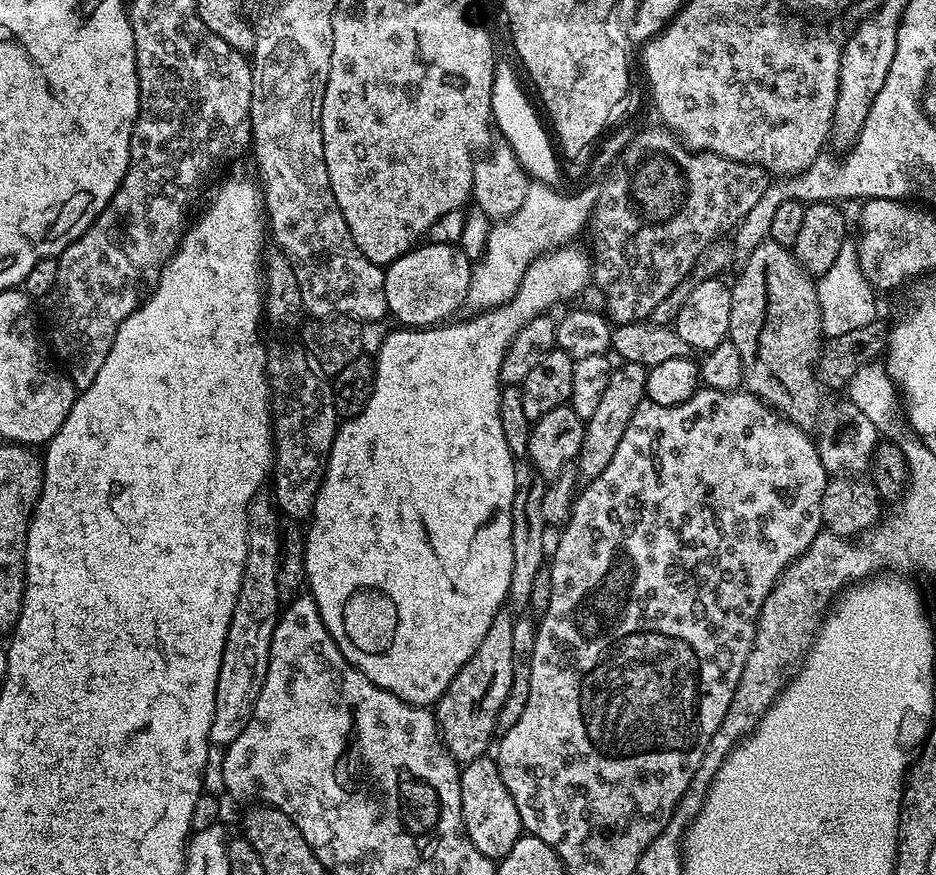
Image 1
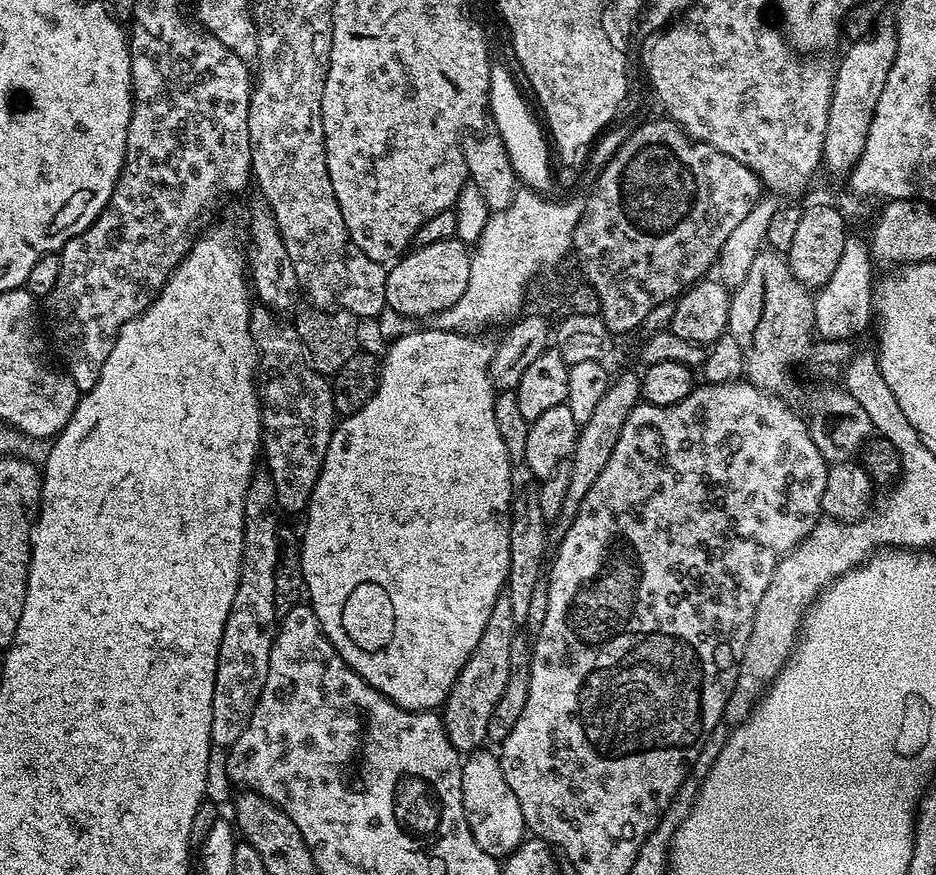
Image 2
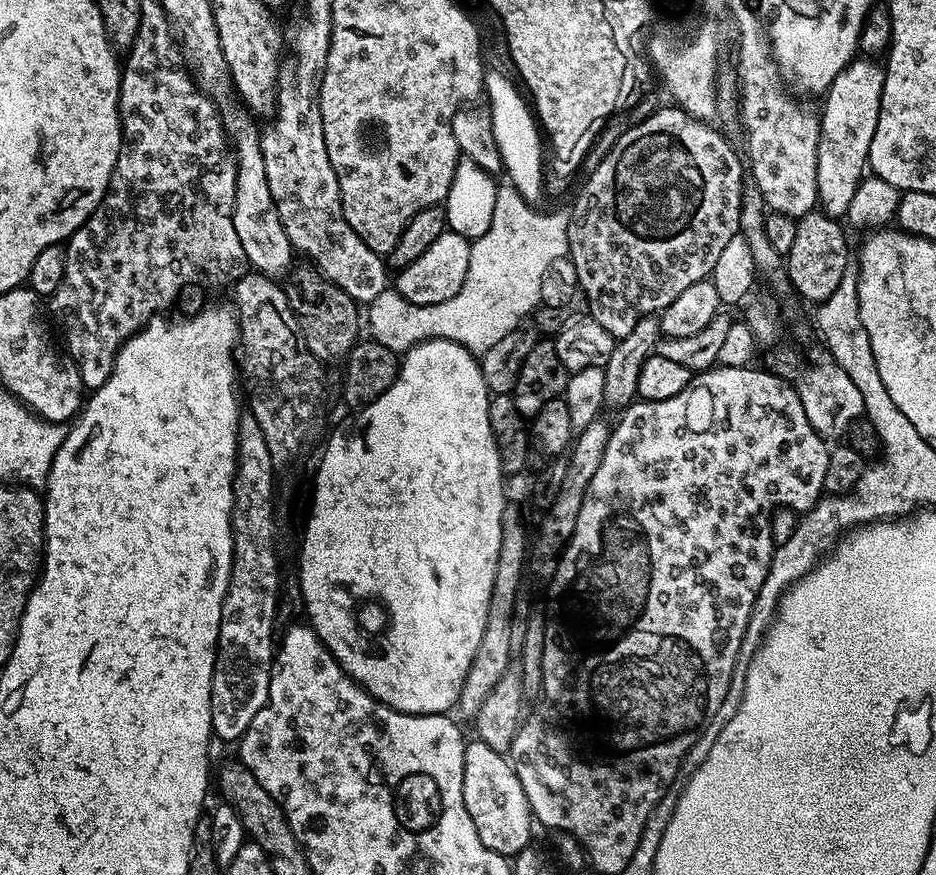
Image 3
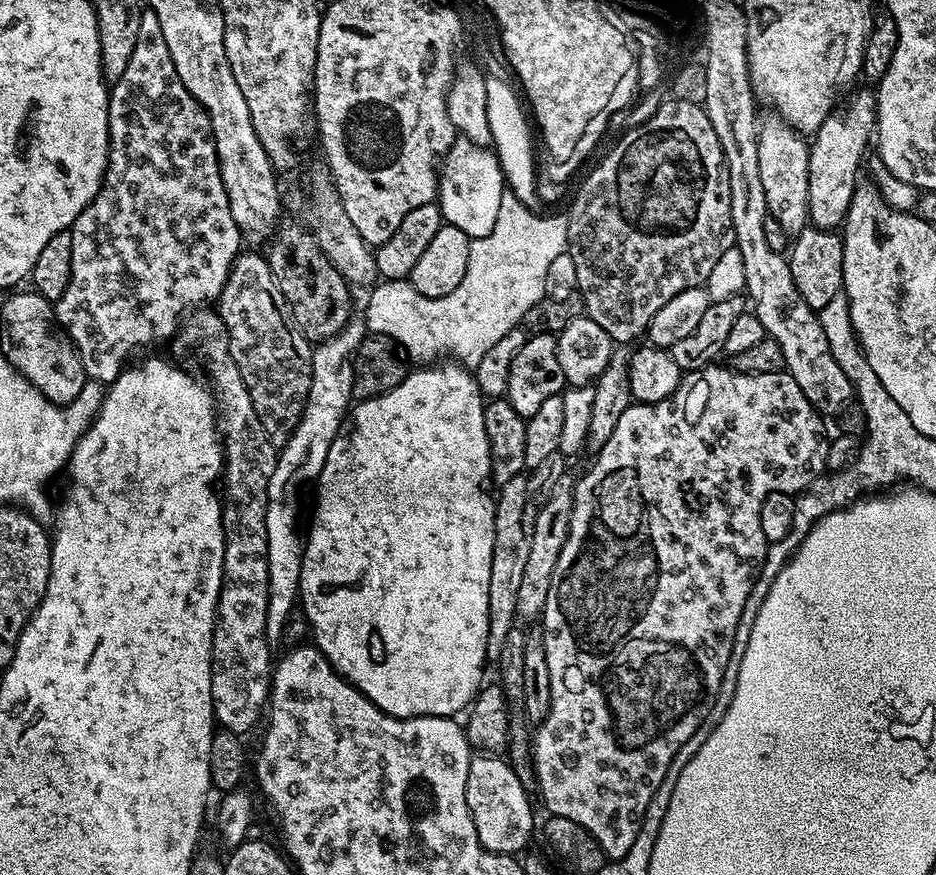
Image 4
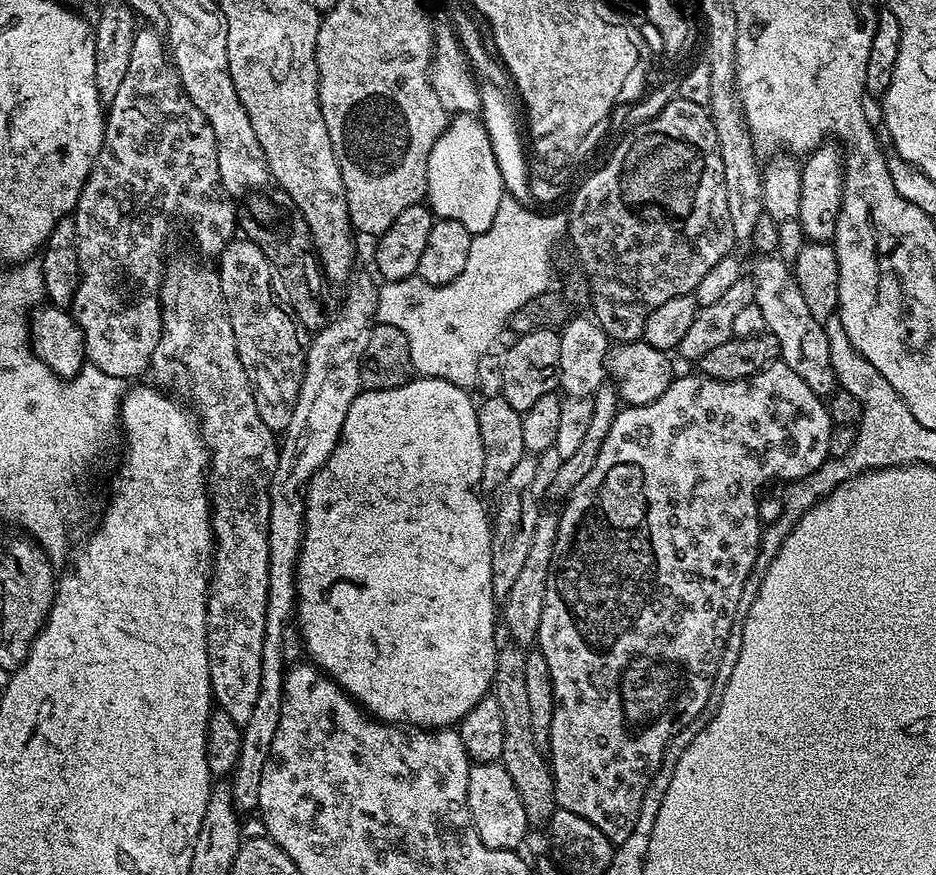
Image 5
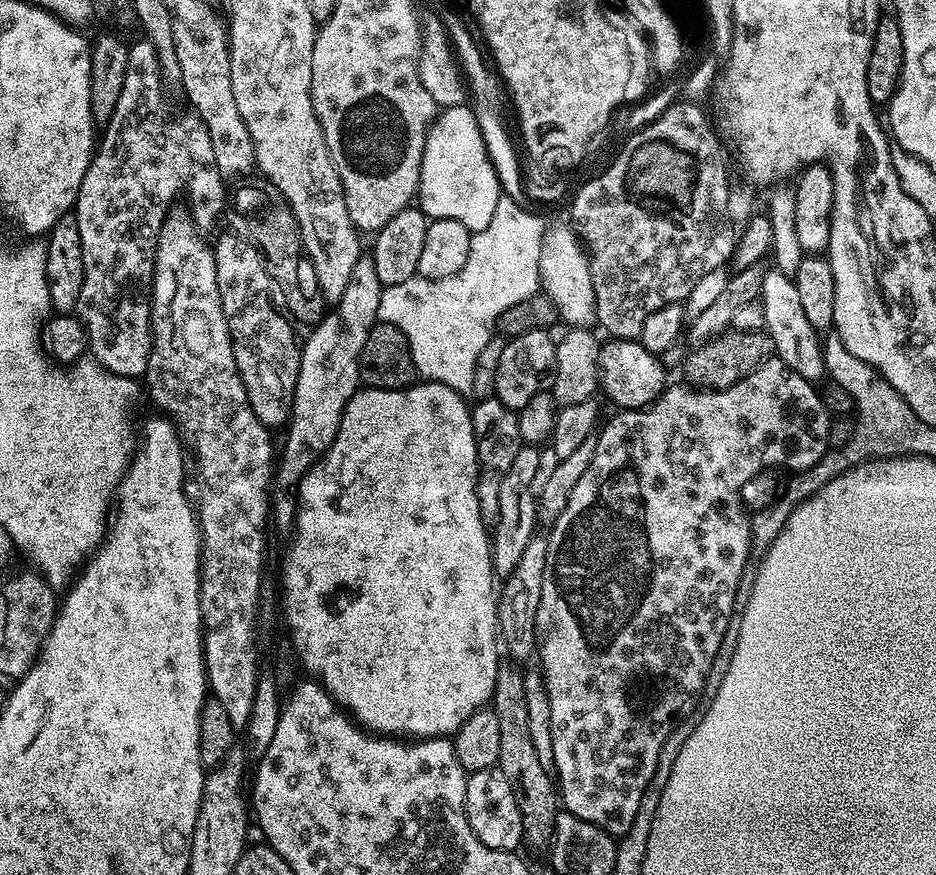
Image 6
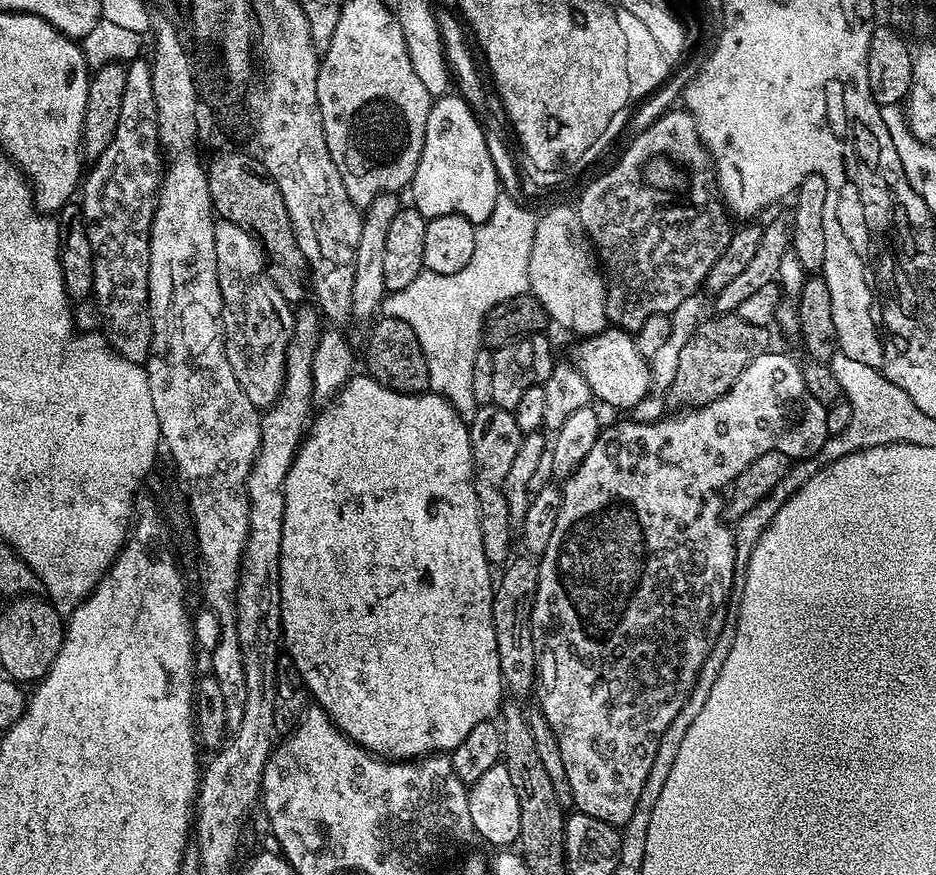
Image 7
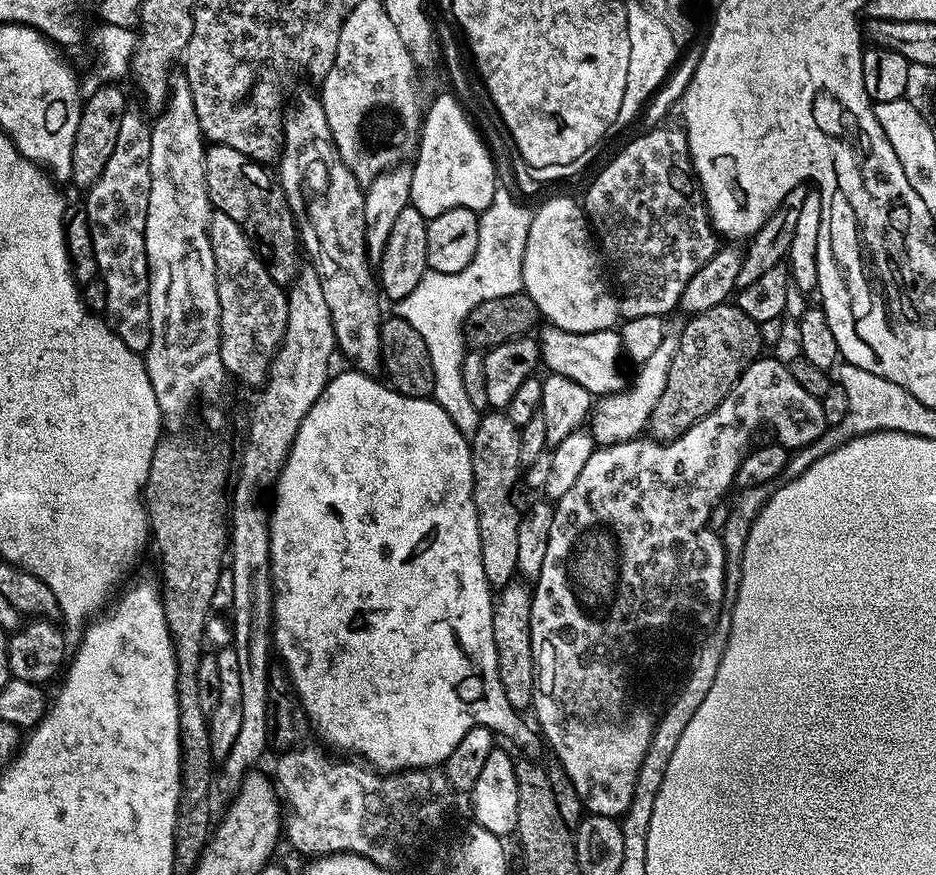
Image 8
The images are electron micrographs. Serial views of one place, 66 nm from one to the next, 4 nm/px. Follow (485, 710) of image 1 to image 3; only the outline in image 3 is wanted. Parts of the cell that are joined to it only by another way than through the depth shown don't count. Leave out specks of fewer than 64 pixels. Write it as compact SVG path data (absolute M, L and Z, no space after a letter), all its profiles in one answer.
M512 506L505 507L502 514L502 546L498 546L498 567L494 569L494 590L490 590L490 610L486 610L486 630L482 630L482 642L478 642L478 650L474 650L474 658L470 662L470 670L462 682L462 694L458 701L458 712L468 718L474 718L482 702L494 690L494 686L502 678L502 674L510 671L513 663L513 650L510 646L510 625L514 618L514 606L522 594L520 583L526 574L526 563L530 544L524 534L524 520L520 512Z

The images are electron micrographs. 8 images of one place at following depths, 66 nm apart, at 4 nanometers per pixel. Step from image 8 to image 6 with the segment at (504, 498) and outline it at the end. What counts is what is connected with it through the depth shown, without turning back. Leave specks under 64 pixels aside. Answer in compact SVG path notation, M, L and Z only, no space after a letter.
M495 398L476 400L470 408L474 438L476 439L476 462L478 475L476 478L476 493L480 517L485 525L495 525L498 518L498 494L502 490L502 482L510 475L510 466L517 457L522 441L518 434L518 415L512 412L502 402Z

